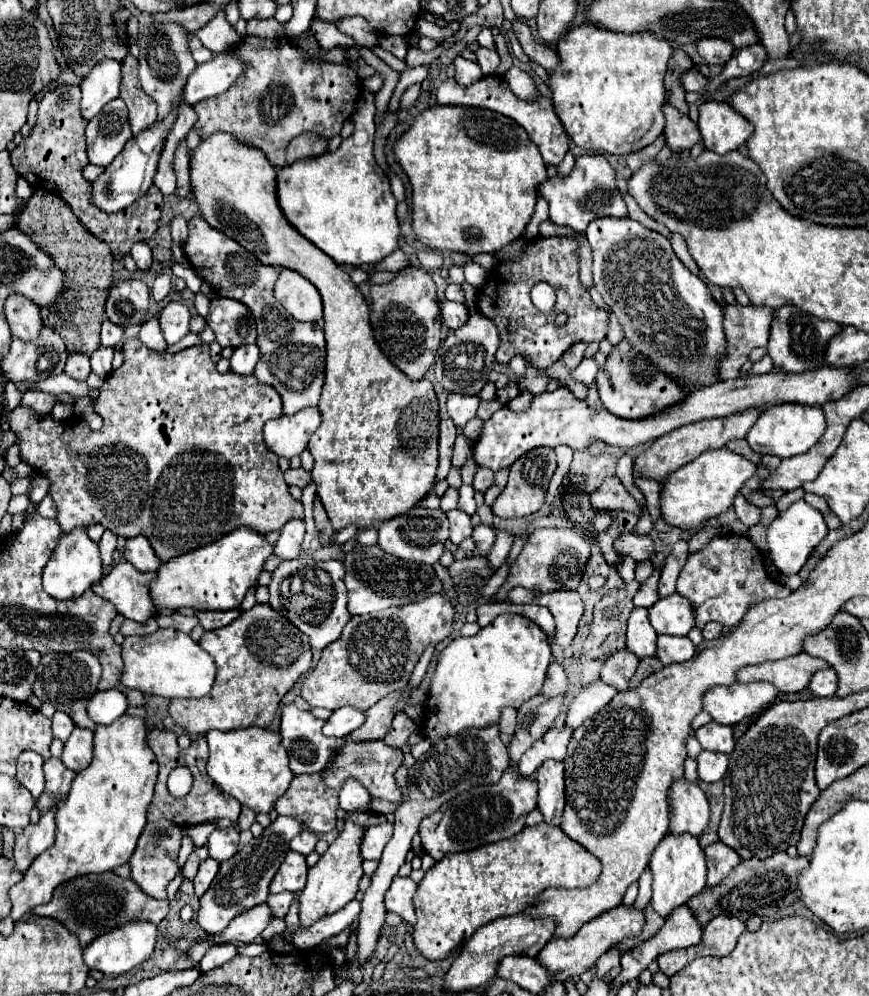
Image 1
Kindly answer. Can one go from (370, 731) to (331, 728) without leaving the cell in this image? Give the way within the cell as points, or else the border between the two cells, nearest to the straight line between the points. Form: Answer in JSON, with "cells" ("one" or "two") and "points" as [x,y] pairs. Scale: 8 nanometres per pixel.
{"cells":"two","points":[[344,742],[345,738],[352,731],[362,726],[362,723],[365,721],[365,711]]}

